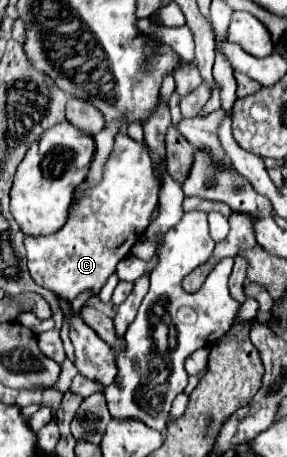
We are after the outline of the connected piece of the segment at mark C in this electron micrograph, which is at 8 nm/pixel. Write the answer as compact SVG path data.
M118 134L114 152L104 166L102 182L82 194L62 230L42 238L24 238L34 282L66 300L74 300L88 288L100 292L108 276L116 270L116 264L130 254L148 228L150 216L158 206L158 192L160 182L156 180L146 146L126 134Z

